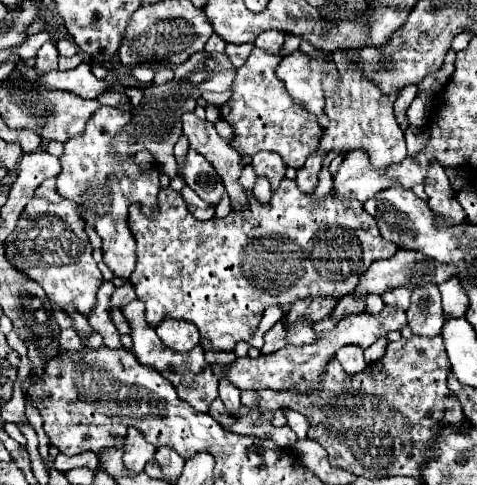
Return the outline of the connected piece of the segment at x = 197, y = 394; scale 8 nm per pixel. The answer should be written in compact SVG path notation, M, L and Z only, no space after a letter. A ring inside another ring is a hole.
M133 300L129 302L125 308L123 308L123 316L129 320L131 324L131 338L133 338L133 354L137 354L139 362L141 364L149 364L153 366L159 374L163 374L177 390L177 396L179 400L191 404L195 410L199 412L209 412L209 406L211 402L217 398L217 376L213 376L211 372L211 366L205 362L203 358L203 348L201 346L195 346L189 354L187 352L175 352L171 348L167 348L155 328L151 328L145 320L145 304L141 300Z

